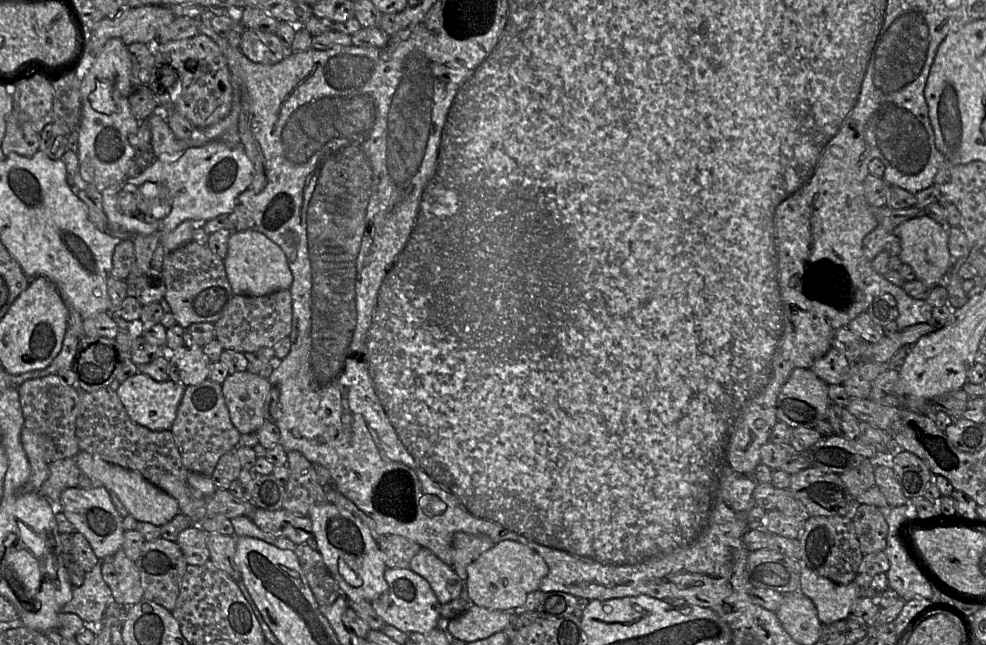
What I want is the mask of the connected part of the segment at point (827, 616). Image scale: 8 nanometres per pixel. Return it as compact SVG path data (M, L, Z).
M802 563L799 591L812 600L822 625L846 620L860 597L860 586L854 581L837 584Z

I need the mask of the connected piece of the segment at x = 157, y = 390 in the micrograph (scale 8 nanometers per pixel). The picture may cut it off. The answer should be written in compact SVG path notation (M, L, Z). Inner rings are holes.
M138 373L121 382L116 393L134 423L160 432L171 430L185 389L186 386L172 380L157 382L146 374Z

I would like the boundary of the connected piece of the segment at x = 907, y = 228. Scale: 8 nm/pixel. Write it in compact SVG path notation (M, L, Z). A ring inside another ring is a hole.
M923 215L903 222L891 234L895 234L900 238L901 253L899 258L902 263L911 266L916 279L930 287L944 284L946 274L954 261L948 248L947 226L943 226L930 217Z

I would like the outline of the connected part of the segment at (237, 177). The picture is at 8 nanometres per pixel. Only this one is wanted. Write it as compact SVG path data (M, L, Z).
M212 140L186 149L175 161L155 159L139 176L101 188L103 209L113 225L133 235L169 232L184 221L208 221L219 215L229 215L238 204L239 194L249 189L254 173L254 165L241 146Z

